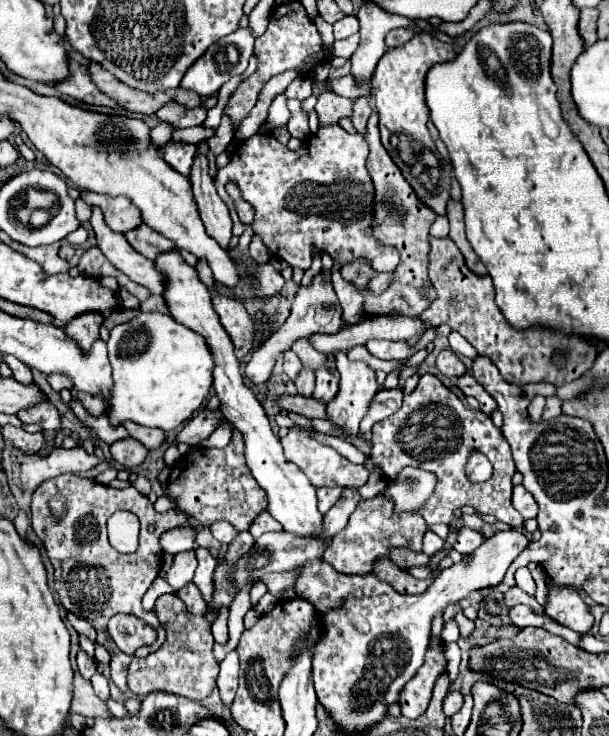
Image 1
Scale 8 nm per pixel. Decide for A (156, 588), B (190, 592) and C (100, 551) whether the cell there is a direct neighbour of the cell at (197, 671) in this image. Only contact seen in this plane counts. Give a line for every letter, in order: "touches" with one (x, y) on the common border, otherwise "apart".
A: touches (160, 596)
B: touches (187, 608)
C: touches (163, 626)

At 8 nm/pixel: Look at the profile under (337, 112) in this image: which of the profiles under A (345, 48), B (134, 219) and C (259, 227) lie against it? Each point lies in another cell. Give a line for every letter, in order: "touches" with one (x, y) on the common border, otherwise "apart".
A: apart
B: apart
C: touches (329, 123)

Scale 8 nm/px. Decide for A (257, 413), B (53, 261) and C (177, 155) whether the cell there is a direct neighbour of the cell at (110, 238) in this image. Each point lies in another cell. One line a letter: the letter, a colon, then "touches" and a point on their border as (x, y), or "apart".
A: touches (161, 274)
B: apart
C: apart

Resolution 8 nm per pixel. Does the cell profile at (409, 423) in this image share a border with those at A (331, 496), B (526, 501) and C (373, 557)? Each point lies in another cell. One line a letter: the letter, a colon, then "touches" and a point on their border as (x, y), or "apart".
A: apart
B: touches (513, 505)
C: touches (422, 517)

